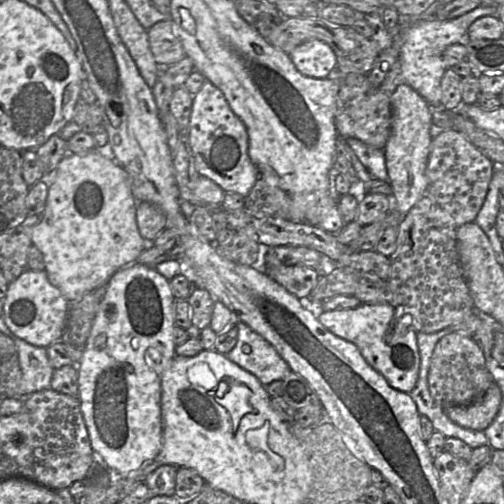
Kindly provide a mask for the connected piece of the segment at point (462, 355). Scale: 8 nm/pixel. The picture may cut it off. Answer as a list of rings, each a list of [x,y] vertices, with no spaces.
[[[452,332],[437,342],[431,356],[428,387],[431,396],[441,405],[469,405],[479,400],[493,383],[494,379],[486,367],[483,351],[472,336]]]

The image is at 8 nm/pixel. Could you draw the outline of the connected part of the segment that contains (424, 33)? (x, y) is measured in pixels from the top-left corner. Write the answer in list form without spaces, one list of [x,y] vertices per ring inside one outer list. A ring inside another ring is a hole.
[[[479,5],[469,12],[449,20],[414,20],[394,29],[395,35],[401,36],[399,61],[403,74],[403,82],[415,89],[431,106],[441,105],[441,80],[447,70],[443,62],[444,50],[452,44],[460,43],[465,46],[470,42],[468,28],[482,16],[497,16],[498,6]]]

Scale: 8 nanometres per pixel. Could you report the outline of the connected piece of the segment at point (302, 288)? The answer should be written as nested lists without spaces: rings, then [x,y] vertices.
[[[302,265],[266,267],[265,272],[297,298],[309,296],[318,283],[321,269]]]

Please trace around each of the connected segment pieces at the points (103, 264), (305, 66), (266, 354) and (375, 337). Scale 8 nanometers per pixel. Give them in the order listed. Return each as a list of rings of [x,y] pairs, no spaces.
[[[96,147],[83,154],[66,154],[57,167],[55,182],[49,187],[44,213],[33,227],[32,242],[43,254],[45,272],[71,303],[107,283],[119,269],[135,263],[138,256],[154,245],[143,238],[136,221],[138,201],[134,198],[126,171],[115,160],[102,156]]]
[[[306,41],[289,54],[297,70],[305,76],[325,79],[337,73],[337,57],[325,42]]]
[[[239,321],[237,327],[237,343],[226,355],[228,359],[252,373],[263,385],[268,385],[276,380],[283,380],[291,369],[277,350],[244,322]]]
[[[304,299],[303,306],[334,335],[354,343],[367,363],[382,374],[391,387],[404,393],[415,388],[420,369],[417,331],[410,318],[409,321],[403,320],[403,315],[395,318],[396,309],[390,303],[361,303],[351,309],[323,311],[316,303]]]

